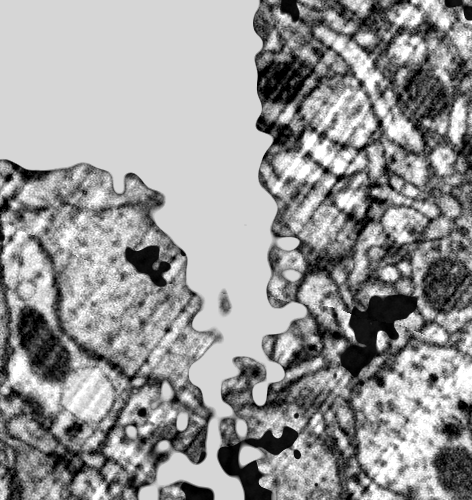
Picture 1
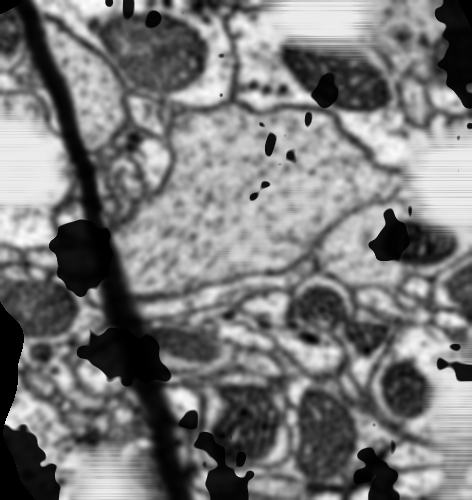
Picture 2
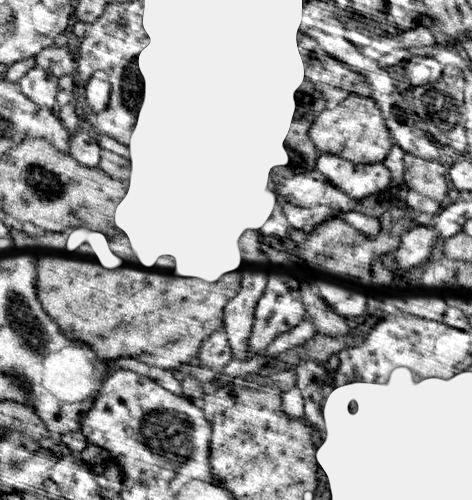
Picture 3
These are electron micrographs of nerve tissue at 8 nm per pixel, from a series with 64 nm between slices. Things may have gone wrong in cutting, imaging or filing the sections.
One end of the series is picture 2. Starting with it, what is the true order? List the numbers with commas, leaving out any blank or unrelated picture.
2, 1, 3

